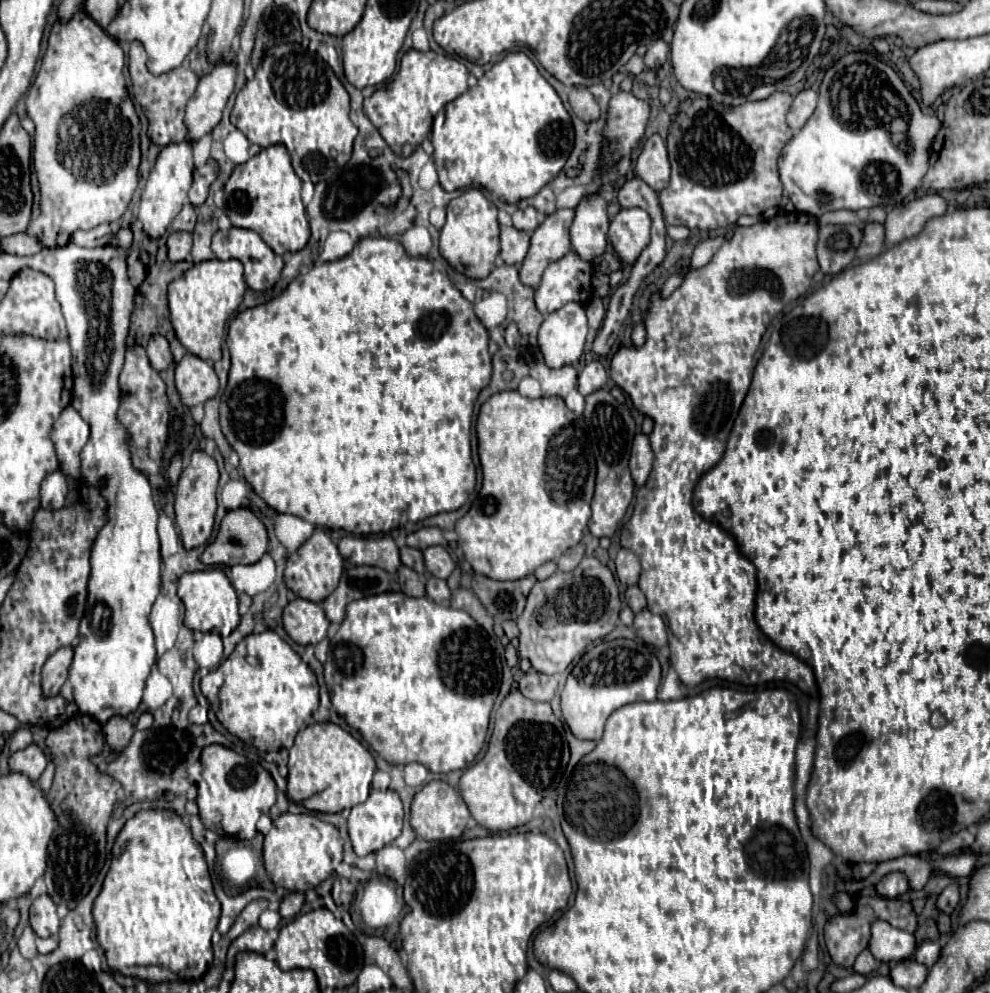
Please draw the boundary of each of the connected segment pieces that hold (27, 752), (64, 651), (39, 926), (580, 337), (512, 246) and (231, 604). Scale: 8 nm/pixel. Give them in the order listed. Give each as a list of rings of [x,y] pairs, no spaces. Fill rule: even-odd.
[[[30,744],[28,748],[18,750],[8,758],[10,772],[20,772],[20,774],[28,776],[32,782],[36,782],[40,778],[46,764],[48,764],[48,760],[36,744]]]
[[[60,648],[42,666],[42,694],[46,698],[56,696],[62,684],[66,682],[68,666],[72,662],[72,652],[74,652],[72,648]]]
[[[48,894],[34,898],[30,906],[30,926],[40,938],[56,936],[60,930],[60,918],[56,914],[56,904]]]
[[[570,302],[552,312],[538,330],[538,346],[548,368],[578,364],[588,334],[588,320],[582,304]]]
[[[500,226],[500,258],[510,266],[520,266],[530,248],[530,234],[514,226]]]
[[[210,568],[204,572],[184,574],[178,582],[178,596],[186,608],[184,626],[190,630],[200,630],[200,632],[214,632],[216,630],[220,634],[224,628],[234,630],[240,622],[236,590],[232,588],[230,580],[220,569]]]

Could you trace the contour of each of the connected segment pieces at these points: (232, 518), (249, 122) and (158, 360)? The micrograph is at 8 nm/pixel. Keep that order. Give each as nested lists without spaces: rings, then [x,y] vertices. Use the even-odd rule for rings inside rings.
[[[238,508],[238,510],[230,510],[224,516],[216,540],[206,546],[206,550],[200,556],[200,562],[206,564],[206,566],[214,566],[214,564],[224,564],[224,566],[254,564],[266,552],[266,546],[268,546],[268,534],[266,534],[264,524],[254,516],[254,512],[250,508]]]
[[[280,44],[272,48],[262,64],[256,68],[256,76],[244,84],[244,88],[236,96],[236,104],[232,108],[230,120],[236,128],[240,128],[252,144],[260,148],[272,144],[284,144],[290,152],[294,172],[302,182],[322,182],[330,178],[338,168],[342,168],[352,156],[352,144],[358,134],[358,128],[348,118],[350,112],[350,96],[342,82],[334,76],[328,64],[320,56],[312,56],[300,44]]]
[[[152,336],[148,346],[146,346],[146,352],[148,352],[148,358],[152,362],[152,368],[154,370],[166,370],[170,364],[172,364],[172,352],[168,348],[168,342],[164,336]]]

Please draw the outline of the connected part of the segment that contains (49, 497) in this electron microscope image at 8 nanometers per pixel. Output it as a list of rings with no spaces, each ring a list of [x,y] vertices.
[[[60,470],[48,474],[48,478],[44,478],[42,490],[40,490],[42,508],[46,508],[46,510],[60,510],[64,506],[66,494],[68,494],[66,476]]]

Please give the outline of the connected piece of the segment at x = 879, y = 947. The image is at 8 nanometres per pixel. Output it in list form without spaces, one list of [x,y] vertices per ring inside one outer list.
[[[874,920],[870,926],[870,952],[880,962],[900,962],[914,952],[914,936],[904,930],[896,930],[884,920]]]

